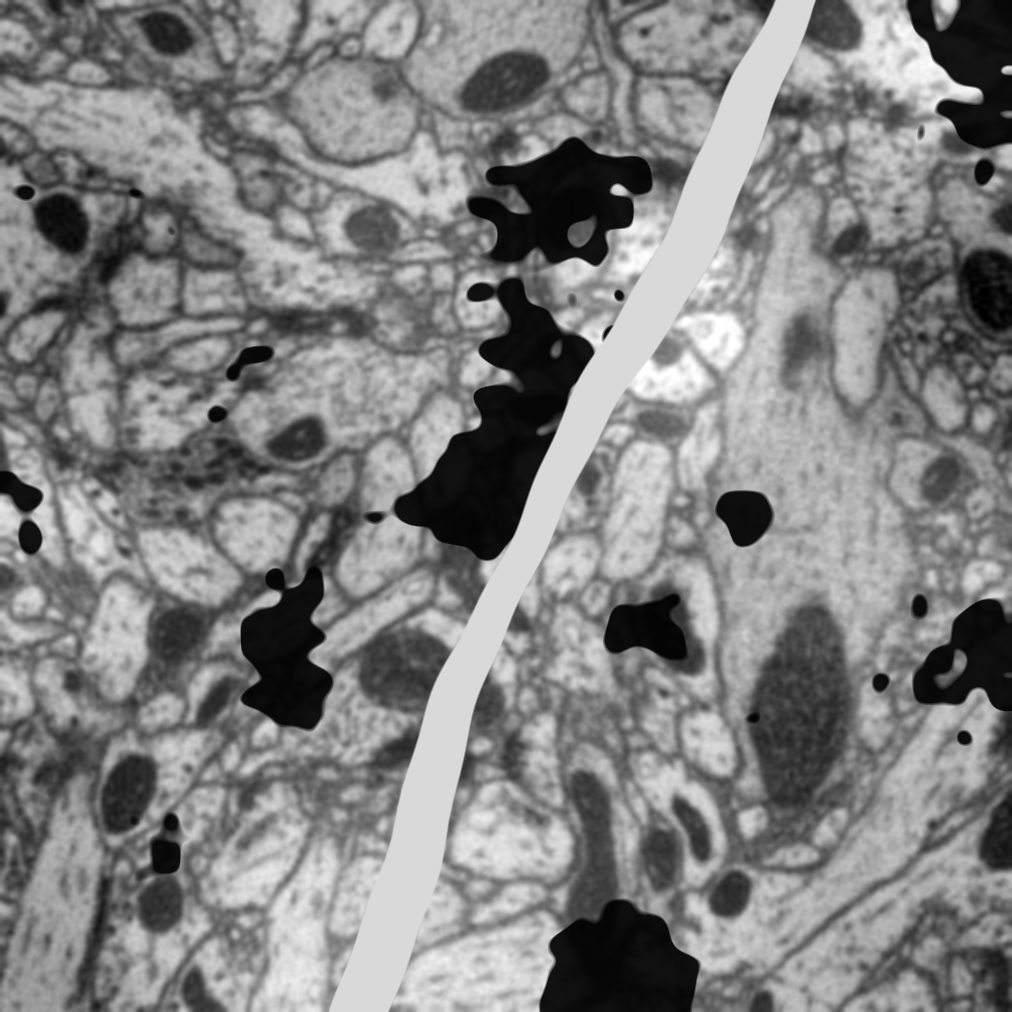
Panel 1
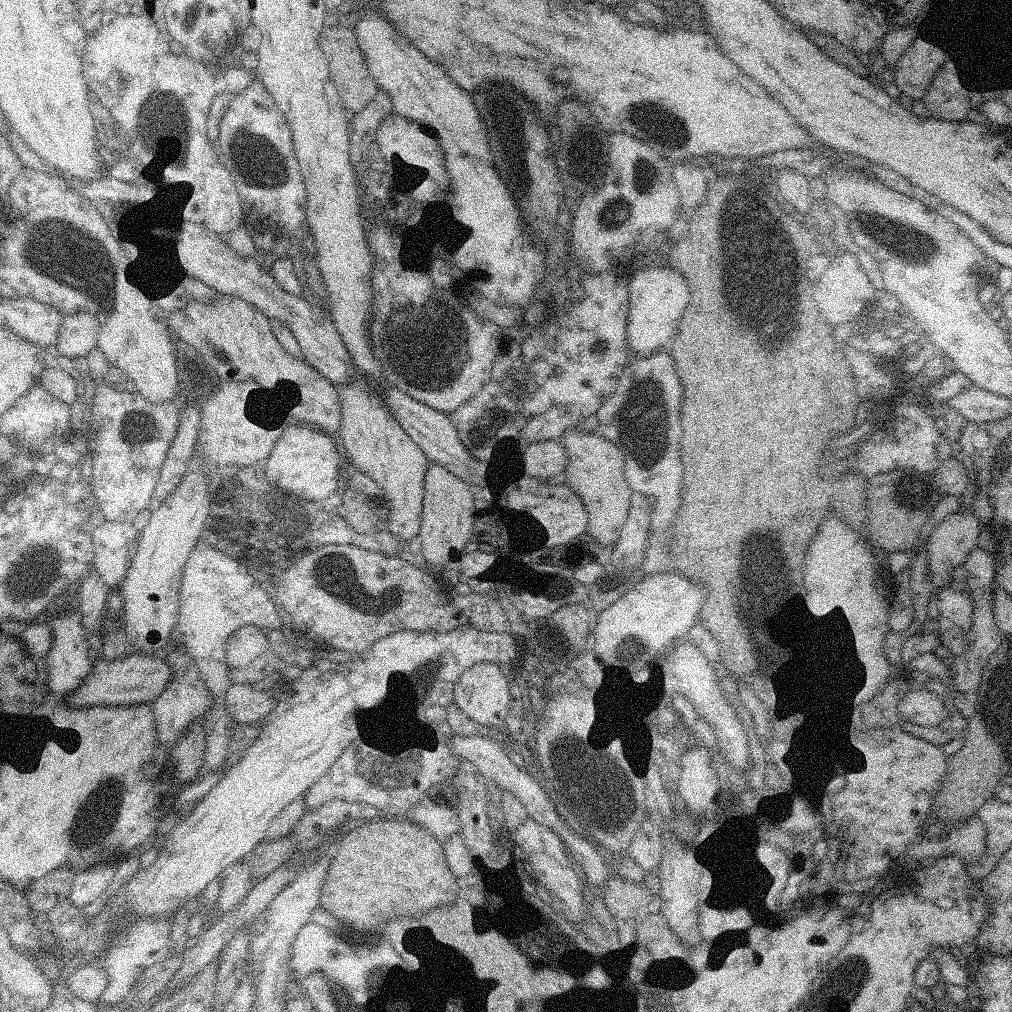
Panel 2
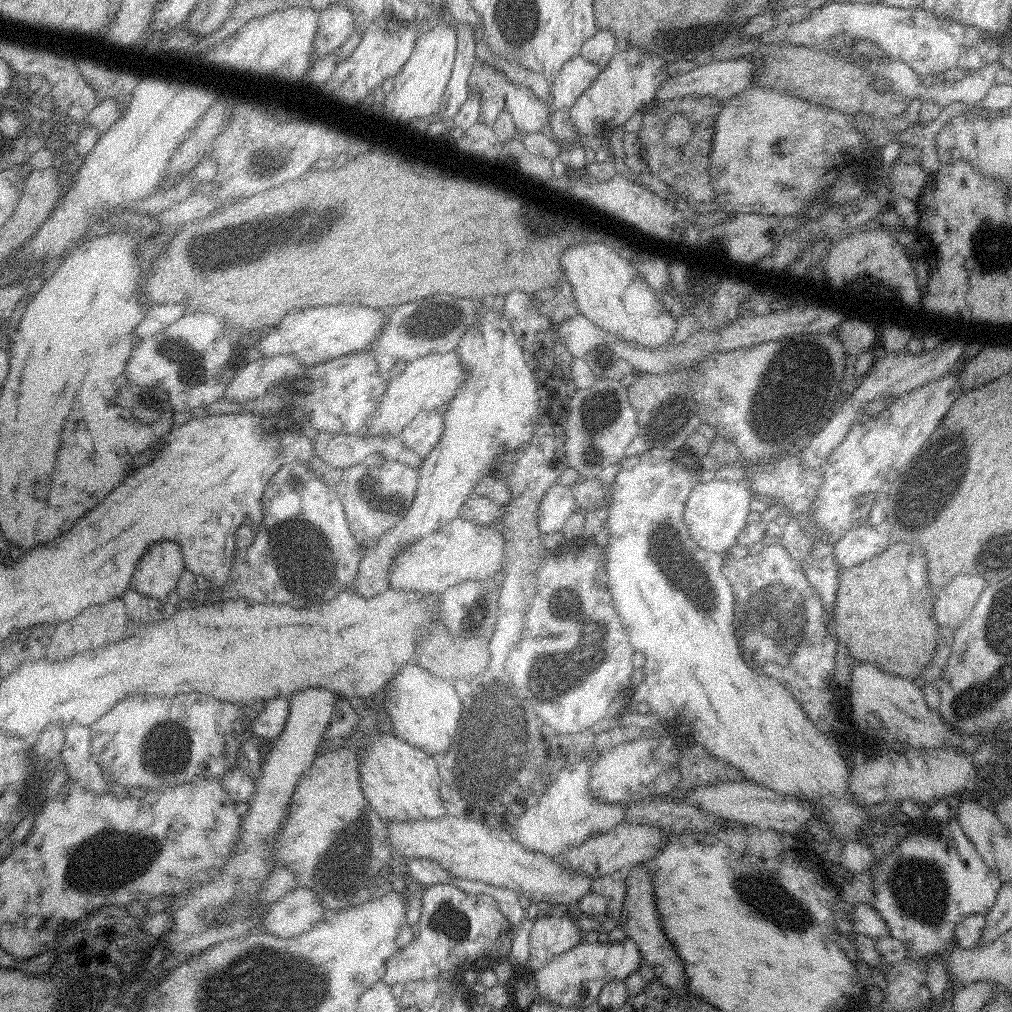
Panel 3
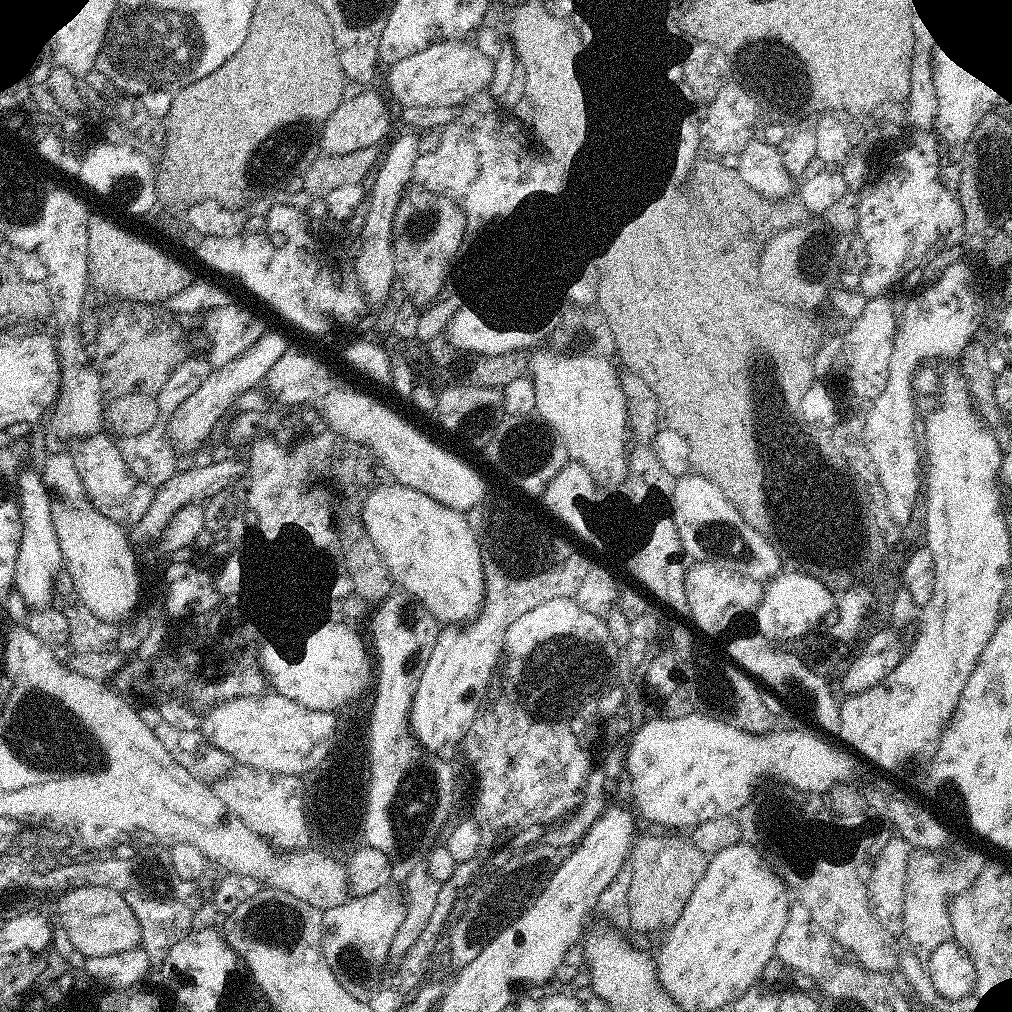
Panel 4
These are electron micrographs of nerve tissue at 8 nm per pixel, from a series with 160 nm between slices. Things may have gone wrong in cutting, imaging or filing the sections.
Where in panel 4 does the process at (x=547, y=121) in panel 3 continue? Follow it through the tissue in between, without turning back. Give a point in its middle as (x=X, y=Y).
(x=760, y=167)

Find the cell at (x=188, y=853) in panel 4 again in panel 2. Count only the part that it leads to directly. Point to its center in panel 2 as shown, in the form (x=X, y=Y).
(x=59, y=384)

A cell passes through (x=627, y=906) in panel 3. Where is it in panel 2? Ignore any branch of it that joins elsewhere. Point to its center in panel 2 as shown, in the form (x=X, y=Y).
(x=128, y=680)

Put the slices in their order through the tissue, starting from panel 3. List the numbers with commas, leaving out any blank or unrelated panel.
3, 2, 1, 4

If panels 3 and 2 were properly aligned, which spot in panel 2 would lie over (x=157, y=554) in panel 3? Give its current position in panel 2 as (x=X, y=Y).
(x=410, y=139)

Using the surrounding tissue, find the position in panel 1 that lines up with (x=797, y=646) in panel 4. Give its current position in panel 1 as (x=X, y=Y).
(x=711, y=795)

